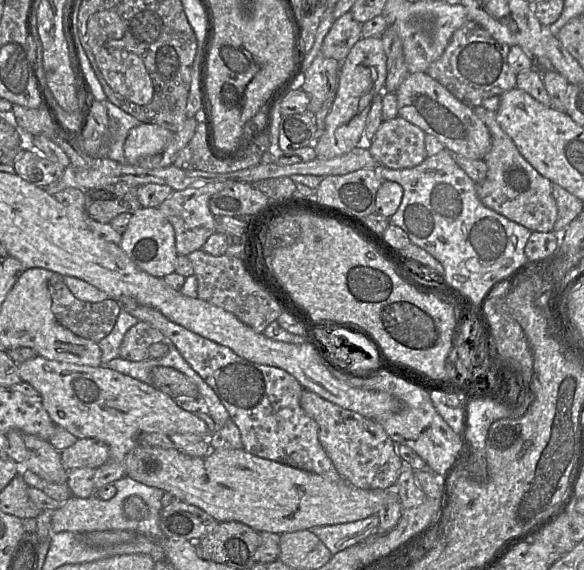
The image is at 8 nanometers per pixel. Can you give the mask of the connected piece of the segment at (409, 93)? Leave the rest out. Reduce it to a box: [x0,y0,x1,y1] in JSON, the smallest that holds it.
[397,72,491,160]

